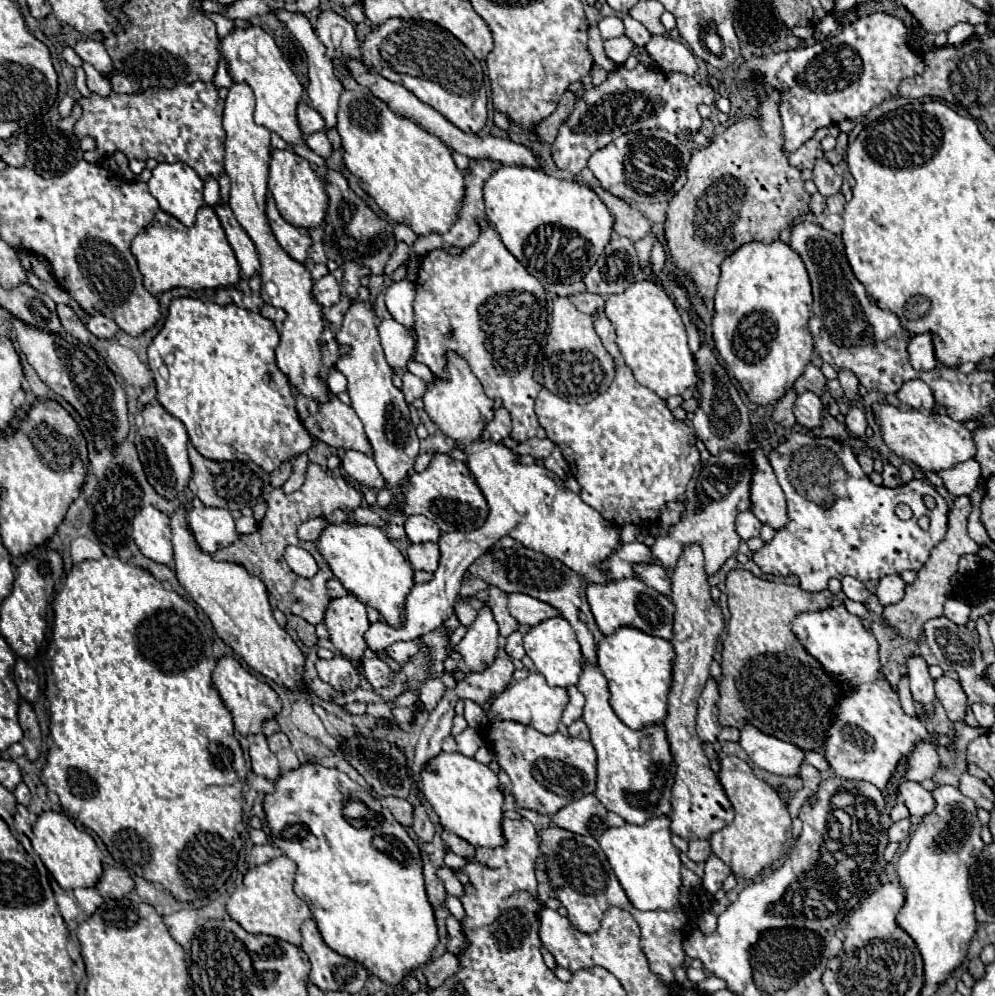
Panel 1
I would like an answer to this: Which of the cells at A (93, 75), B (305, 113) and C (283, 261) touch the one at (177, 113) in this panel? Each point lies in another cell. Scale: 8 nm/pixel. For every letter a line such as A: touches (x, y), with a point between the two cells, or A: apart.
A: touches (100, 95)
B: apart
C: touches (225, 136)

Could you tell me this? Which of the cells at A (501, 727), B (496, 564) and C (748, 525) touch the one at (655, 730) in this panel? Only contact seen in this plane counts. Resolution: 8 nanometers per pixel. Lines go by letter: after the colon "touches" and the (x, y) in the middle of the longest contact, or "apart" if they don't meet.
A: touches (595, 764)
B: touches (589, 660)
C: apart

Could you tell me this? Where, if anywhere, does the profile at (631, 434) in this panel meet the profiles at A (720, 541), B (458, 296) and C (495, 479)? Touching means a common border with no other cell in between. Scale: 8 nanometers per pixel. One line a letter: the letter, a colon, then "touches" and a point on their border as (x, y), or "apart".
A: touches (689, 480)
B: touches (534, 407)
C: touches (596, 510)

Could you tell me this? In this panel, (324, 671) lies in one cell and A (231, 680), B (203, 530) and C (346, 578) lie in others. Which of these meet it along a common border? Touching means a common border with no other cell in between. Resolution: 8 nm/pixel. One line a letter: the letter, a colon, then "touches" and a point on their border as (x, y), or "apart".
A: apart
B: apart
C: apart

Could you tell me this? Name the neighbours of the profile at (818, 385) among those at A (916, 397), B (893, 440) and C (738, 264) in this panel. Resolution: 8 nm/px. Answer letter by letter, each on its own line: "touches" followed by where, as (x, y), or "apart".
A: apart
B: apart
C: touches (801, 374)

